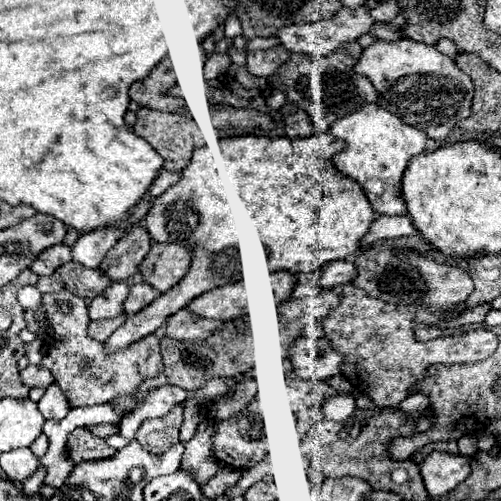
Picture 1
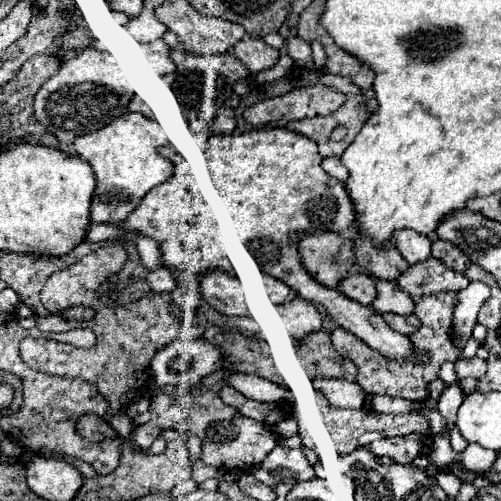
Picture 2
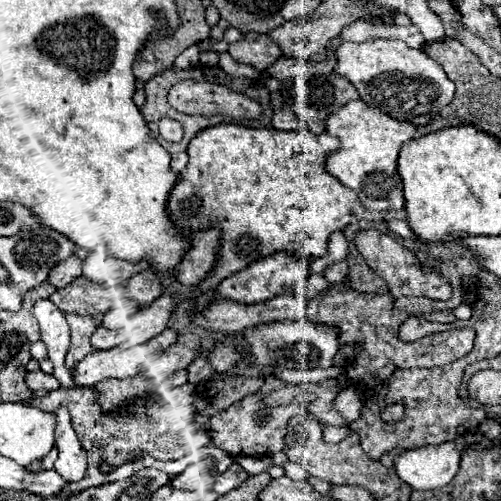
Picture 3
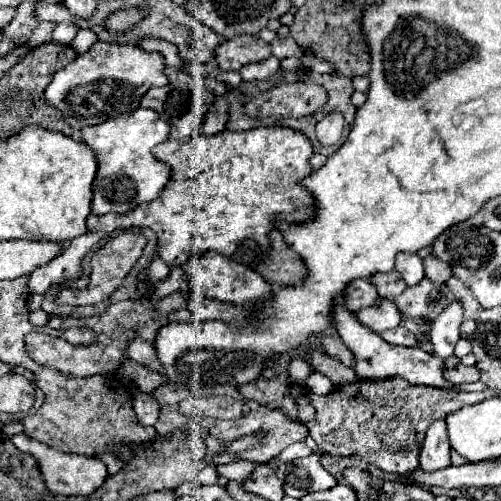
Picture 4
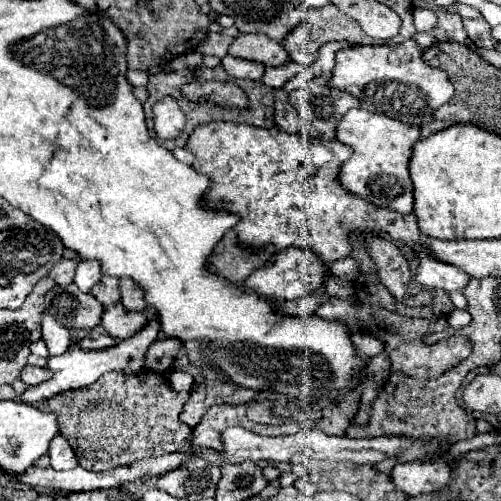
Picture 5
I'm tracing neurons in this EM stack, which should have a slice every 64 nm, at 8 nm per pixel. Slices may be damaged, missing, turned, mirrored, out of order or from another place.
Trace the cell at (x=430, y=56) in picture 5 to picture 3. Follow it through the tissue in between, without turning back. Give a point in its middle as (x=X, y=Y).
(x=495, y=106)

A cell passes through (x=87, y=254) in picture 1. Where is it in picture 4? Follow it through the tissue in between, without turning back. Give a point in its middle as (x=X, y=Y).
(x=410, y=266)

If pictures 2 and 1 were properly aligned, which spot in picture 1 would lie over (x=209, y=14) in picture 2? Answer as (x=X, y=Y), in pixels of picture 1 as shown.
(x=317, y=18)

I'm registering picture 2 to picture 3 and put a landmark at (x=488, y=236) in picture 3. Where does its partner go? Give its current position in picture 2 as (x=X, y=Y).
(x=2, y=246)

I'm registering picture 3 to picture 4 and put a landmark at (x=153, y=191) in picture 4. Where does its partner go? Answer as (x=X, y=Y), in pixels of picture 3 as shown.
(x=345, y=185)

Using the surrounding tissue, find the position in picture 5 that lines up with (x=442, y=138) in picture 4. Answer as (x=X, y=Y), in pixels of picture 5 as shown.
(x=58, y=138)

